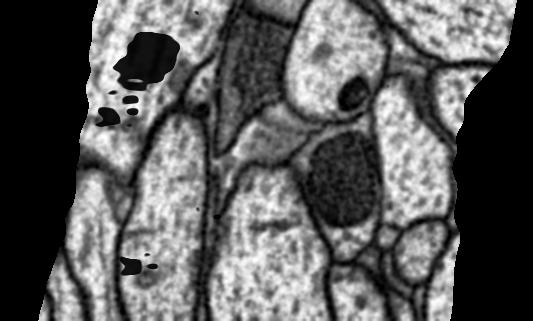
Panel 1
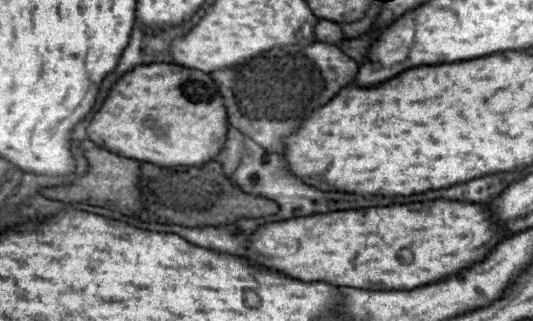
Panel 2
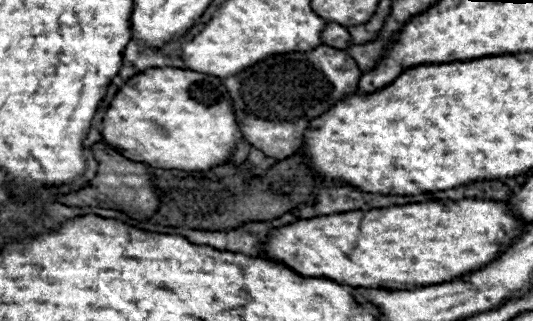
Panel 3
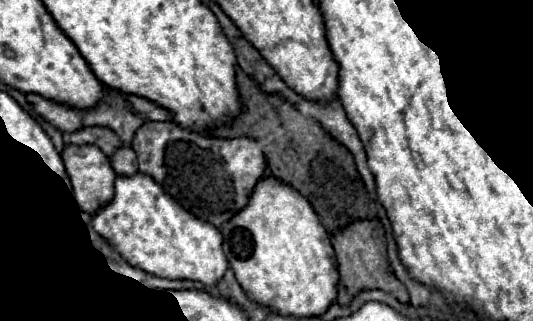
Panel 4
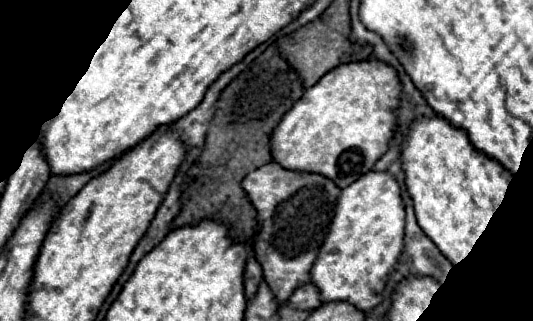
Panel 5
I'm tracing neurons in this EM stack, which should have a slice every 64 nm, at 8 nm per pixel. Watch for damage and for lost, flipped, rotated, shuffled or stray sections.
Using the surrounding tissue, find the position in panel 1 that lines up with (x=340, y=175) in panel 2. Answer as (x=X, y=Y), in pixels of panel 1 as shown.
(x=239, y=230)

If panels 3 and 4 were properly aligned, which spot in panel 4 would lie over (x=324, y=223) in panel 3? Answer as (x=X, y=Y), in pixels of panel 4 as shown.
(x=289, y=78)

